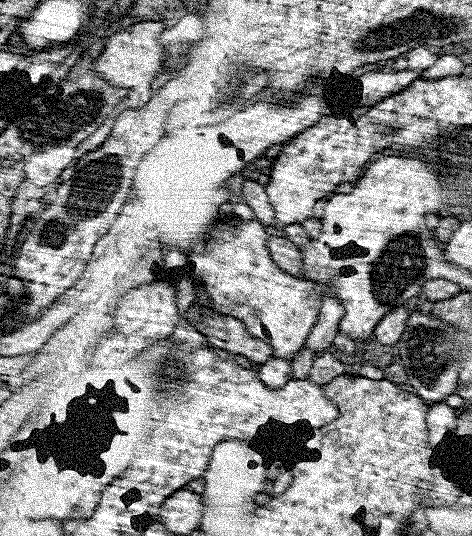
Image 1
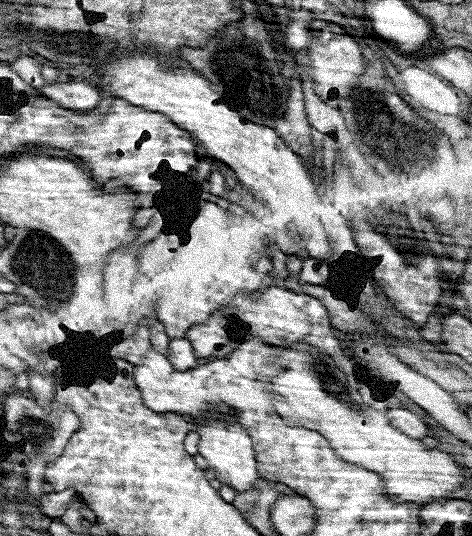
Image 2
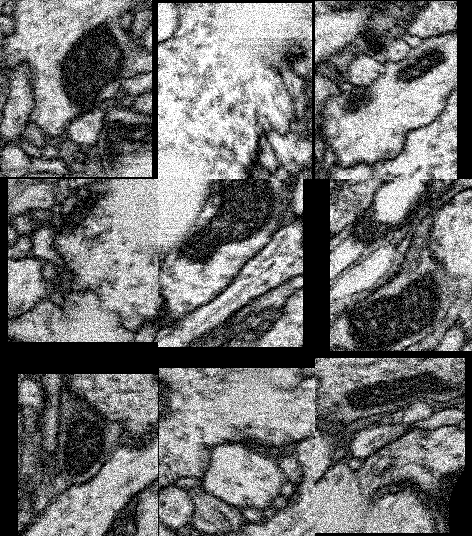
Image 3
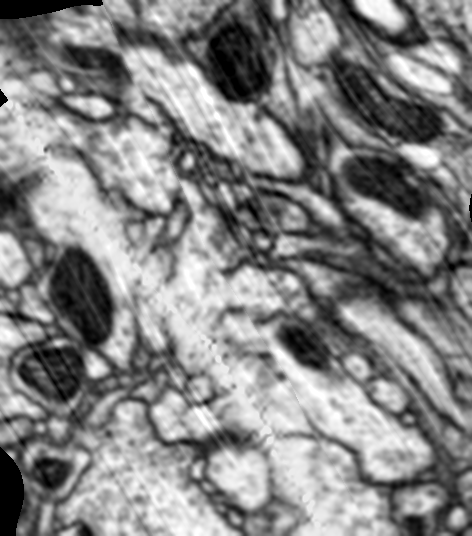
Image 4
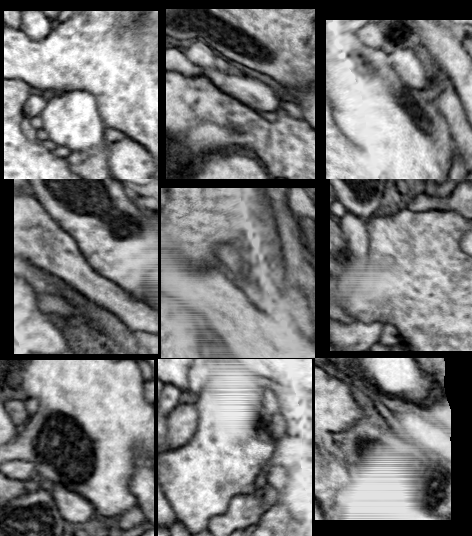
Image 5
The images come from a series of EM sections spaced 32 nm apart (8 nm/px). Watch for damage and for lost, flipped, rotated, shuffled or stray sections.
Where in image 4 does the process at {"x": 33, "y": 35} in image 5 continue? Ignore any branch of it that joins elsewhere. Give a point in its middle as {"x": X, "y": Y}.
{"x": 198, "y": 388}

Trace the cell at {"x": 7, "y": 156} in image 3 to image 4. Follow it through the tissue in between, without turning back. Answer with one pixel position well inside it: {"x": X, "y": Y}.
{"x": 149, "y": 391}

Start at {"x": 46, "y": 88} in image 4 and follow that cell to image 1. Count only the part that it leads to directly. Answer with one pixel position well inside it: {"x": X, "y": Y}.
{"x": 418, "y": 58}

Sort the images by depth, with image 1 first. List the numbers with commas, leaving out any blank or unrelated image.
1, 5, 3, 2, 4

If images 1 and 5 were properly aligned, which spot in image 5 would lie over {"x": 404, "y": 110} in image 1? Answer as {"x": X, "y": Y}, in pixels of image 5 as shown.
{"x": 220, "y": 111}

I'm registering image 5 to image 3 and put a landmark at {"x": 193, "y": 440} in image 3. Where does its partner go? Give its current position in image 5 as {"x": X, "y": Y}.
{"x": 111, "y": 87}

